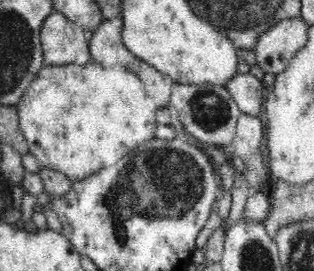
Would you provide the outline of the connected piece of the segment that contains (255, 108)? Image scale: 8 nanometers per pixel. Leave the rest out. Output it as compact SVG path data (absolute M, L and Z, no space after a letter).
M242 70L228 82L227 89L242 113L250 116L263 116L263 102L267 95L263 81Z

